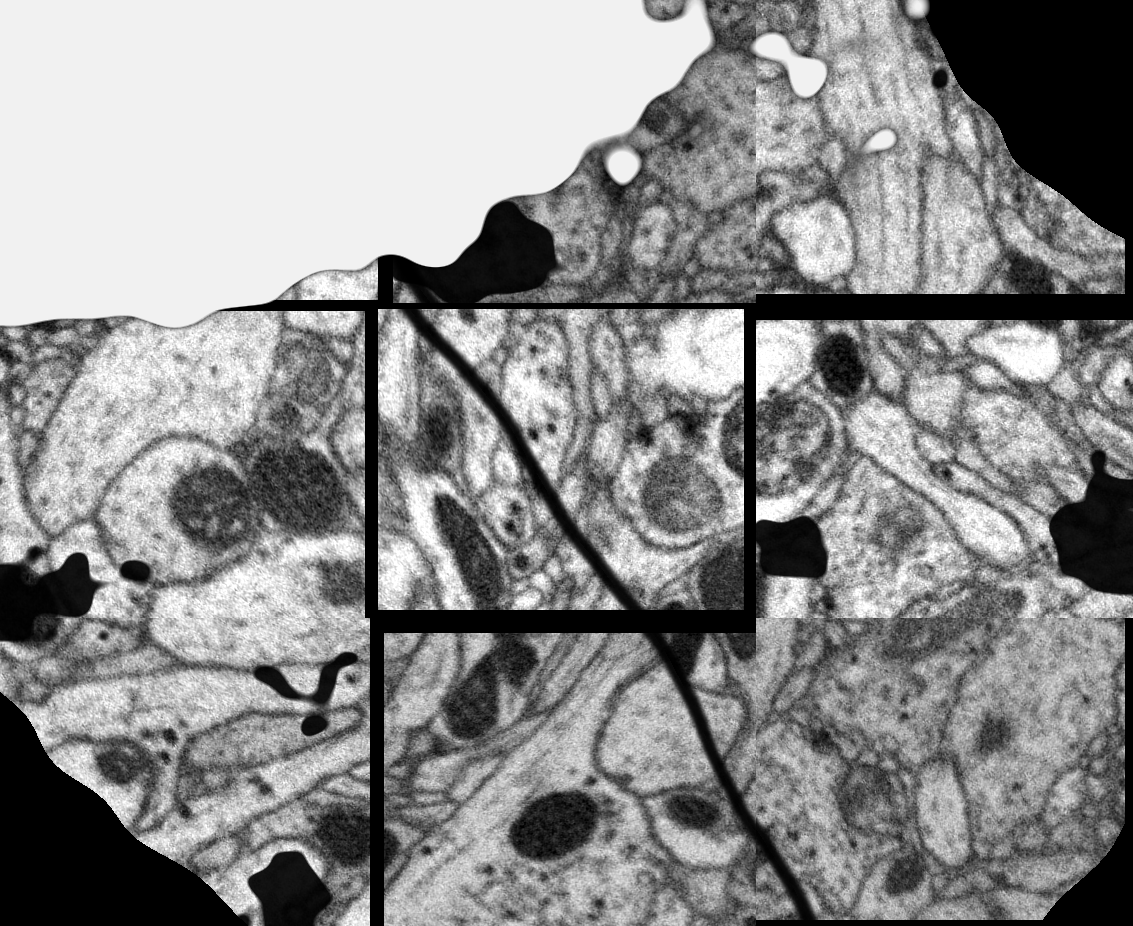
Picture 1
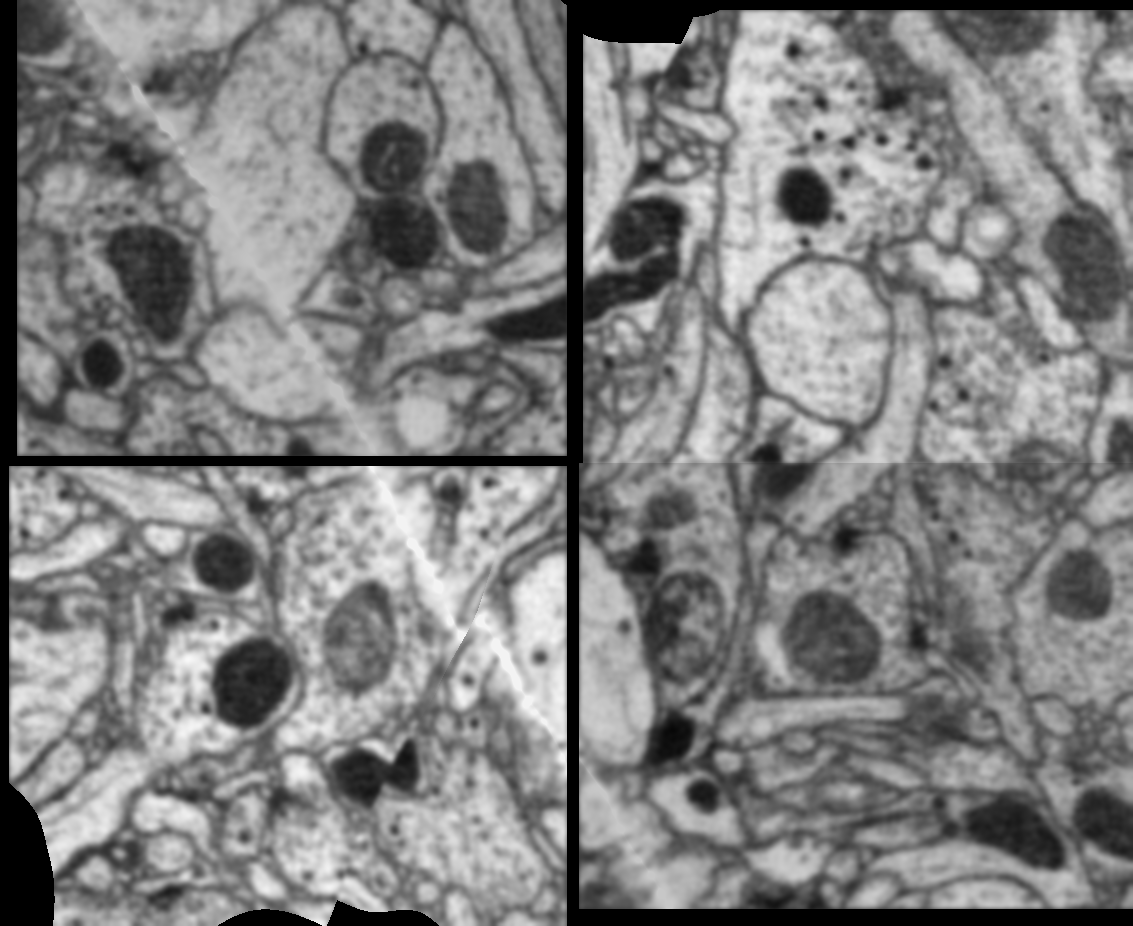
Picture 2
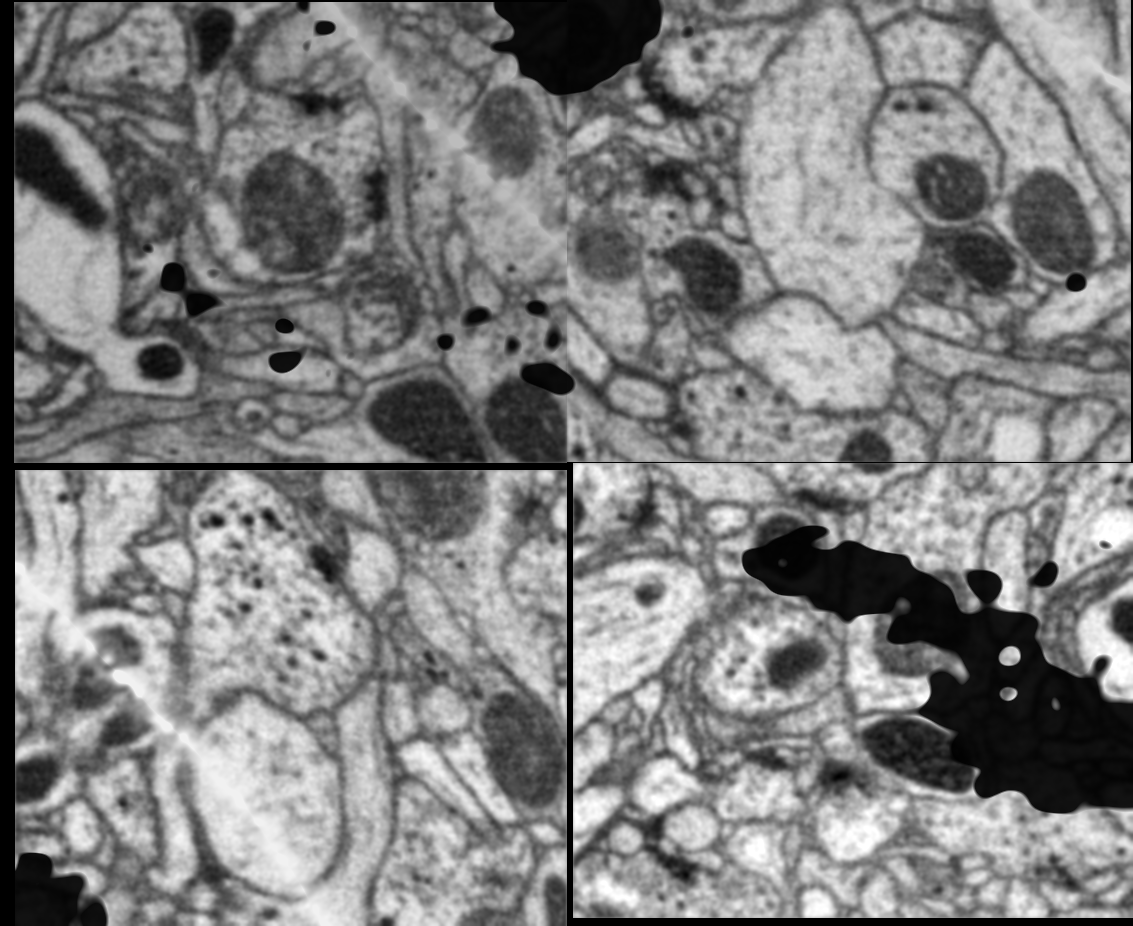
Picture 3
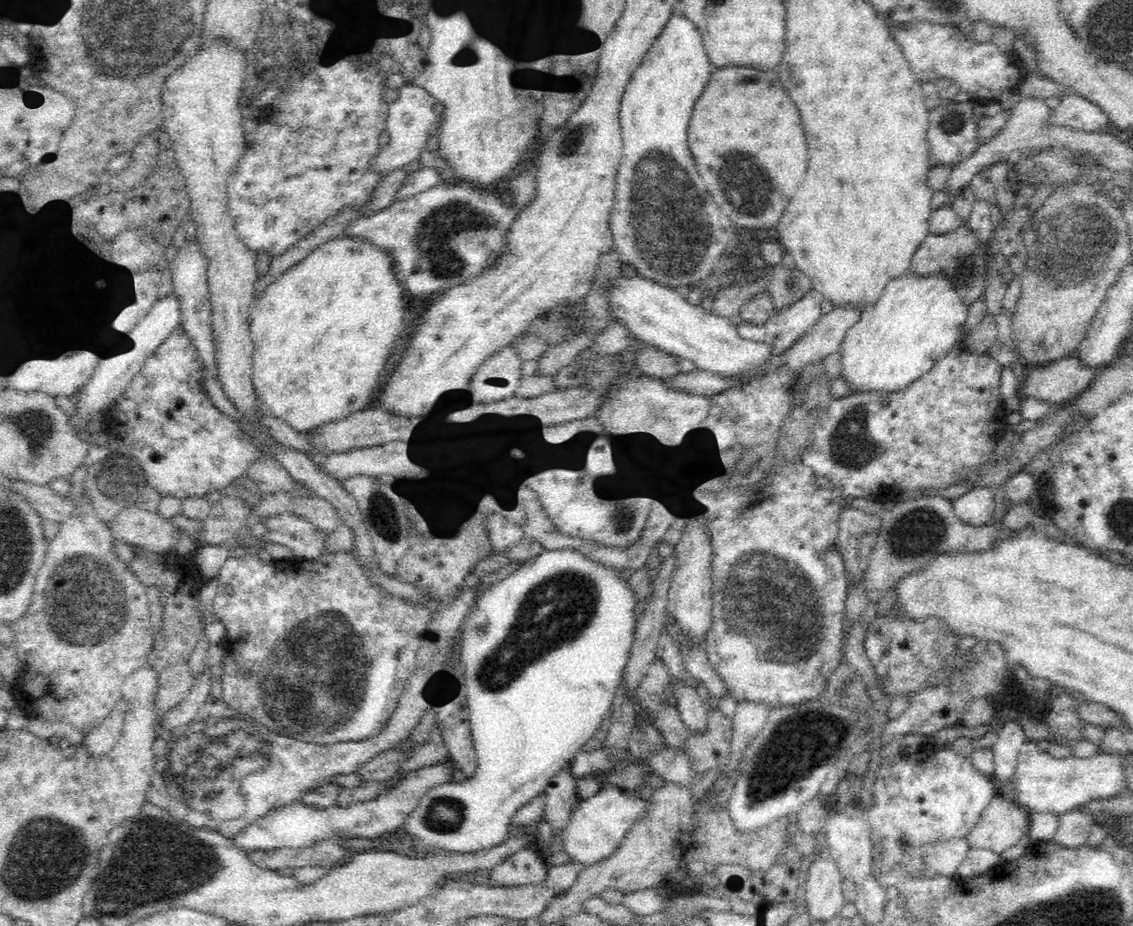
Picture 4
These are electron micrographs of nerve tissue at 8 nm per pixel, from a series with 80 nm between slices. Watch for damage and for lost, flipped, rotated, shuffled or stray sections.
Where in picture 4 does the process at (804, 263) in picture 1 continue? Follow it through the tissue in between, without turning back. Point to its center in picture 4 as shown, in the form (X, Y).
(596, 826)

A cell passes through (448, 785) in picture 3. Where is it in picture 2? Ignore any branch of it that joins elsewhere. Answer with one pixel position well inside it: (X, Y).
(937, 274)

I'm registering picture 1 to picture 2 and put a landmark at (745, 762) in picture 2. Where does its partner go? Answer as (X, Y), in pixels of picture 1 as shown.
(920, 404)

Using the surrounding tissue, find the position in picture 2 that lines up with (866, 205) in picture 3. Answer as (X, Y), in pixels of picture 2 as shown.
(315, 177)

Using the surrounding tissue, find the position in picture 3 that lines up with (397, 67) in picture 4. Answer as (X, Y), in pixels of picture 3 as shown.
(194, 511)

